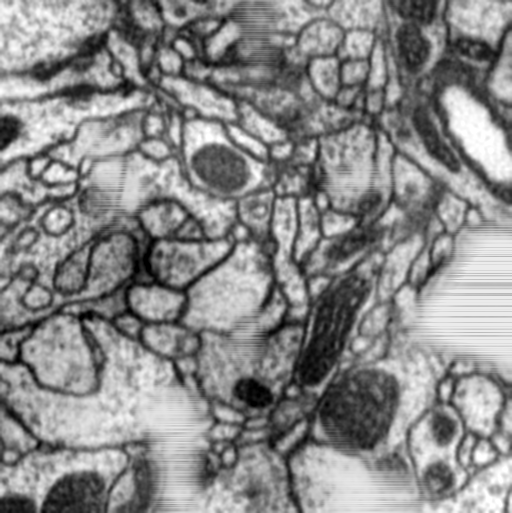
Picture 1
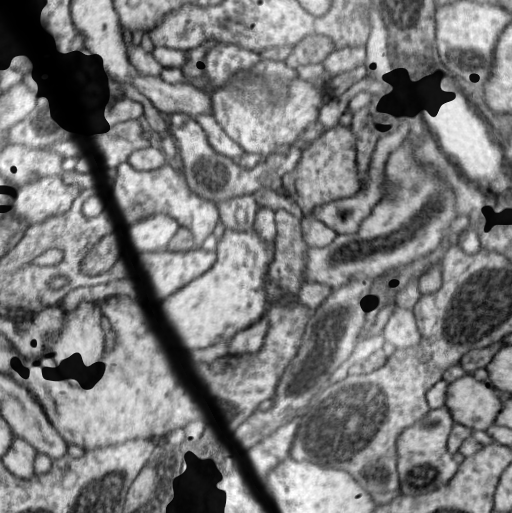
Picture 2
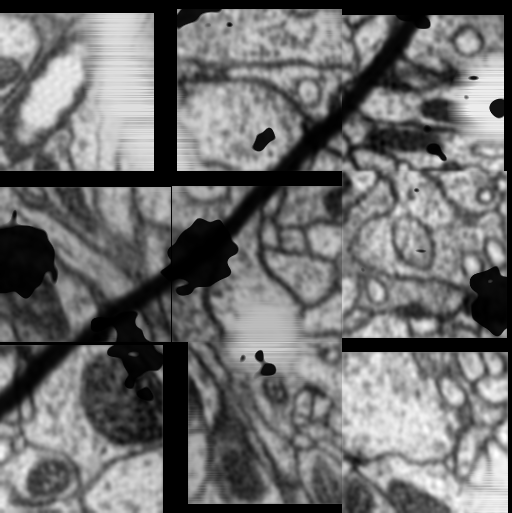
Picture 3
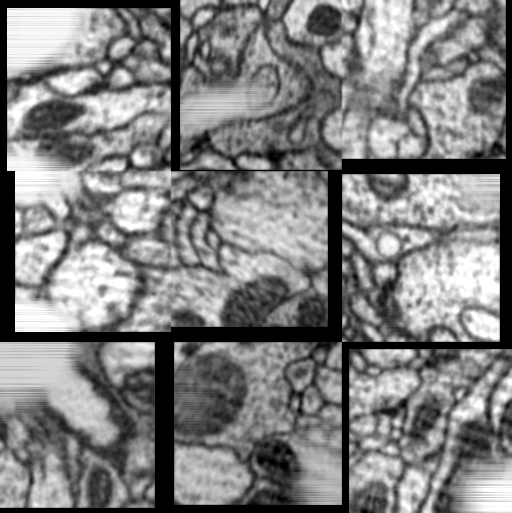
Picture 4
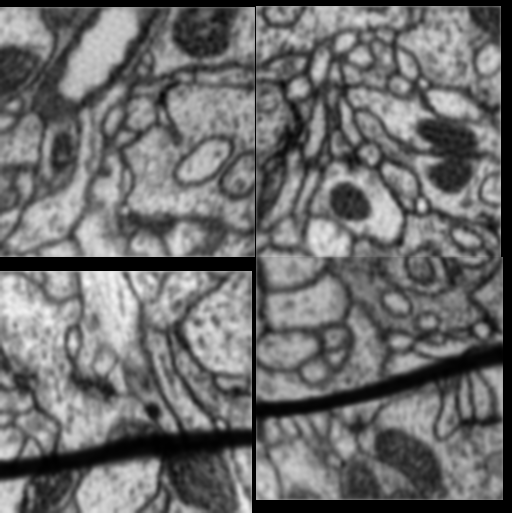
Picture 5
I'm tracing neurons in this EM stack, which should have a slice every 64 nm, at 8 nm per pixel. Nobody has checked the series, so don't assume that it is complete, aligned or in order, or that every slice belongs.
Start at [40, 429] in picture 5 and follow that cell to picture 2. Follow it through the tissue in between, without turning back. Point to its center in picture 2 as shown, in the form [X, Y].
[436, 396]

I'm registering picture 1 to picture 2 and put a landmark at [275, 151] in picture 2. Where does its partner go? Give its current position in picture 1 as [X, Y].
[296, 143]

